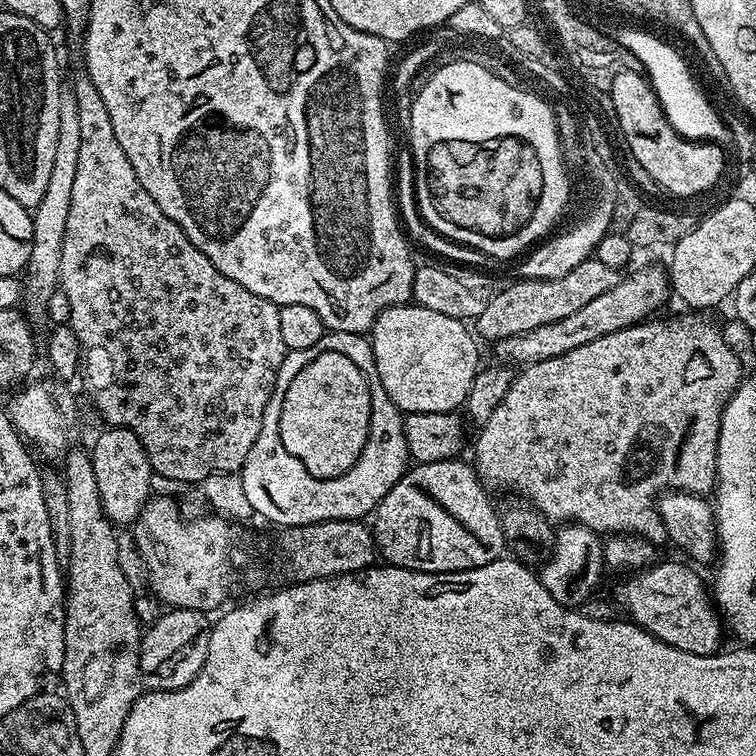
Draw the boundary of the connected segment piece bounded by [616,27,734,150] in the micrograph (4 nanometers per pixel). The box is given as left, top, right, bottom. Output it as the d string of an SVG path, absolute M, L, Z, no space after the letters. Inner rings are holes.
M643 27L637 32L624 32L616 35L624 42L626 50L642 62L644 72L648 81L652 84L652 89L656 91L658 102L674 130L678 130L680 136L685 136L688 140L699 140L701 142L711 142L720 145L721 148L728 150L733 147L731 130L728 128L725 118L716 119L711 108L708 106L709 93L700 89L698 81L692 77L692 72L688 69L688 64L667 44L667 39L659 36L640 36Z

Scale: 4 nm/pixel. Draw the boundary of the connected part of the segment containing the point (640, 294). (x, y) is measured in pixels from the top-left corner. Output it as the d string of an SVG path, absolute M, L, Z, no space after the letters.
M648 264L629 276L625 275L614 287L606 290L606 294L593 298L575 314L570 314L558 322L550 322L550 326L538 326L526 333L497 340L494 344L495 359L512 366L527 366L542 362L546 358L558 358L558 354L578 350L578 346L586 346L586 342L594 342L594 338L602 338L606 334L614 334L623 328L631 328L633 324L647 321L653 314L659 313L656 311L667 302L668 296L670 300L669 269Z

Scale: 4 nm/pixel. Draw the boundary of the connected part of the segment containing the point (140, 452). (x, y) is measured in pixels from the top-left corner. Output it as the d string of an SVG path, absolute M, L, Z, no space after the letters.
M111 426L103 430L105 432L93 442L92 448L90 447L94 479L98 482L98 494L102 498L104 513L113 524L132 526L135 525L141 510L153 495L154 473L138 434L134 434L128 428Z

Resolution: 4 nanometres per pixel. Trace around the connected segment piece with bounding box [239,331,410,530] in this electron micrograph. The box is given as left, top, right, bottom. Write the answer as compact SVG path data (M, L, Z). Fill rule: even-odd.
M325 331L324 336L314 342L310 350L285 351L276 385L270 394L270 402L266 402L266 414L262 414L262 430L258 430L258 438L254 438L254 446L250 446L250 454L246 454L246 462L239 470L242 486L246 489L253 513L257 517L265 516L272 524L285 524L283 527L288 530L306 524L317 524L323 520L363 521L375 512L382 498L386 498L386 494L394 490L396 483L410 467L404 417L405 413L401 412L398 406L394 406L394 402L390 402L390 394L386 394L378 378L372 341L367 335L358 332ZM324 351L338 351L356 363L358 370L367 376L372 399L369 436L361 456L352 468L340 477L329 480L316 478L308 473L306 466L286 450L279 436L279 414L282 410L284 391L290 386L294 376L314 361L317 353Z

